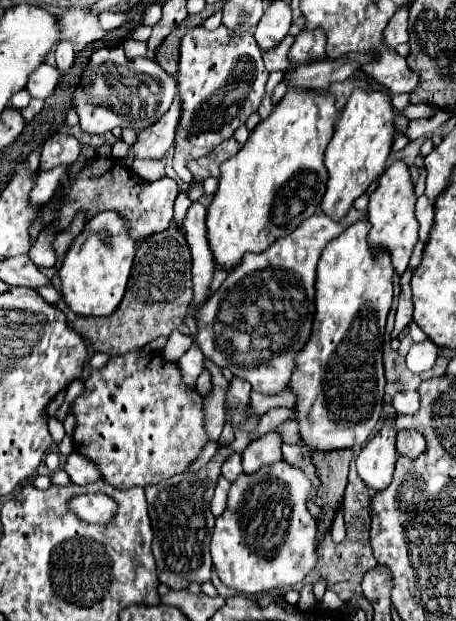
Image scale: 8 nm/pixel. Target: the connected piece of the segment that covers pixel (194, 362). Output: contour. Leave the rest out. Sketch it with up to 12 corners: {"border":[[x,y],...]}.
{"border":[[195,339],[177,361],[189,393],[197,393],[195,381],[205,369]]}

